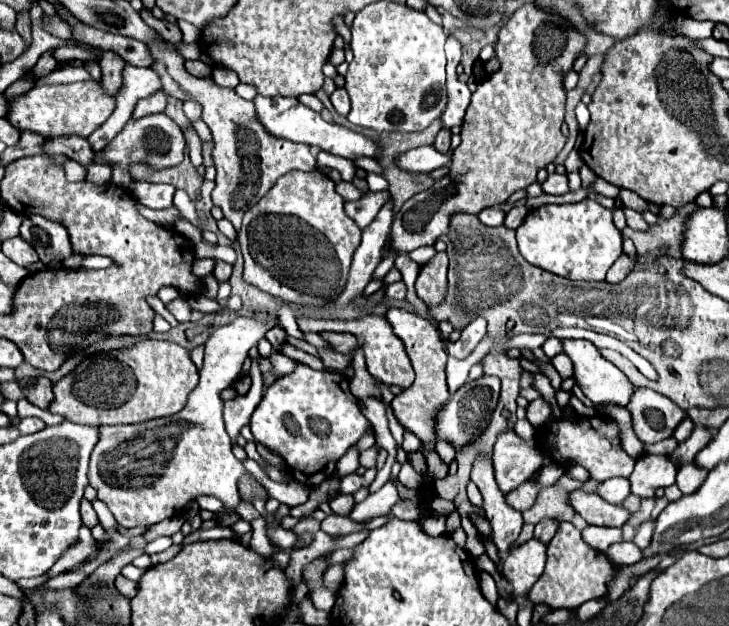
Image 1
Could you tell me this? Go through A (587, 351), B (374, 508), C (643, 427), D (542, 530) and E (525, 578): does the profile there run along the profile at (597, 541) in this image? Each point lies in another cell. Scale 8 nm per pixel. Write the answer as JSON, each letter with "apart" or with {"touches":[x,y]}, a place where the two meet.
{"A":"apart","B":"apart","C":"apart","D":"apart","E":"apart"}

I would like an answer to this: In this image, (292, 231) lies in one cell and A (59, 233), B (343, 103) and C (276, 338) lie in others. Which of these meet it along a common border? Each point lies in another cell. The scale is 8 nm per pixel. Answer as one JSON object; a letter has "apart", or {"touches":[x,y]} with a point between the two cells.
{"A":"apart","B":"apart","C":"apart"}

